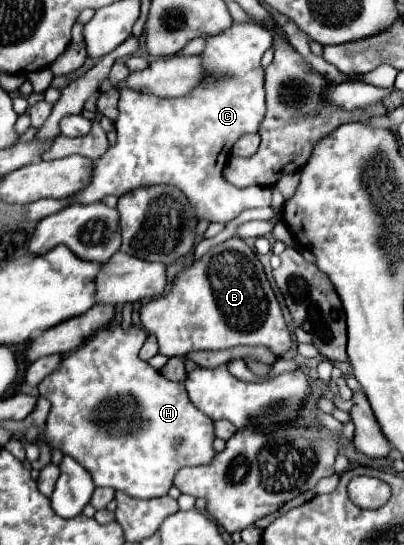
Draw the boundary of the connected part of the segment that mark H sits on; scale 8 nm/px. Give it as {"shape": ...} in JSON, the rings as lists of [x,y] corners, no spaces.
{"shape":[[[107,325],[99,329],[83,347],[63,359],[61,369],[39,383],[39,393],[51,401],[47,429],[43,443],[71,455],[93,477],[95,487],[113,487],[137,499],[163,497],[173,487],[173,477],[181,467],[205,465],[215,457],[213,451],[213,421],[201,413],[187,397],[181,383],[167,381],[149,363],[139,359],[139,349],[145,343],[145,331],[131,327],[123,331],[121,325]]]}

